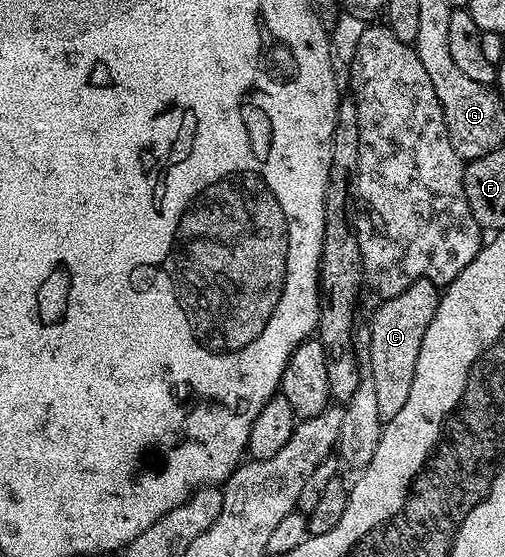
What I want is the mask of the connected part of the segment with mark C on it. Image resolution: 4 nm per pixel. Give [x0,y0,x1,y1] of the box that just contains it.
[367,280,438,419]

